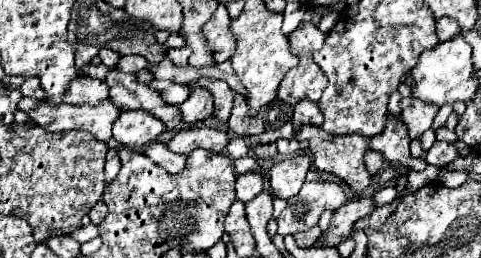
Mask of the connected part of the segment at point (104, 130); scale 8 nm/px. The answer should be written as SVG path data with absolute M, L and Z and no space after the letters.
M104 100L100 106L48 106L45 101L40 108L30 112L32 120L50 132L64 130L86 130L94 134L98 142L108 142L112 136L112 124L120 116L120 110Z

